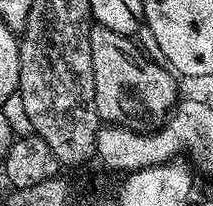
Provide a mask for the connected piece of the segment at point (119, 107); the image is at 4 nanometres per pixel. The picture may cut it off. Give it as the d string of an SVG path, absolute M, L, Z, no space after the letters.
M96 24L91 26L94 102L102 123L145 132L156 127L162 120L168 119L173 107L177 105L178 79L160 61L149 62L148 56L133 41L132 37L111 32L111 28L103 28Z

